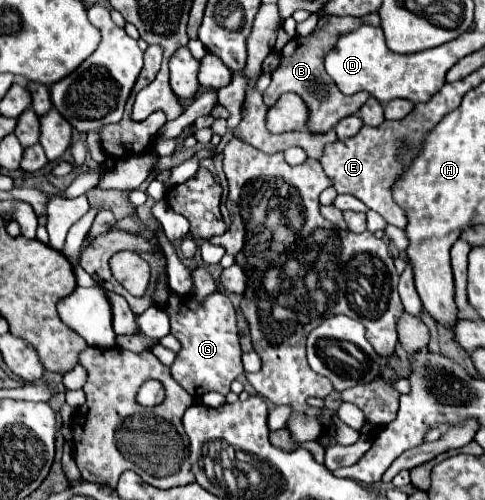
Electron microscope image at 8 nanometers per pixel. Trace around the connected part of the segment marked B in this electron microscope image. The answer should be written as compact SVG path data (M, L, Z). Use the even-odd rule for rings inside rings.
M335 16L335 18L319 18L319 24L317 28L307 36L307 38L293 38L285 44L285 48L281 50L281 62L277 66L277 70L271 72L271 84L269 88L265 90L263 94L263 102L265 104L275 104L277 98L285 92L295 92L299 94L305 104L309 106L311 110L311 130L315 132L323 132L323 130L329 130L333 128L341 118L349 116L349 114L355 114L363 104L365 100L369 98L369 94L353 94L353 96L345 96L337 86L335 82L331 82L329 74L325 72L323 68L323 60L327 56L327 52L331 48L335 48L337 40L343 36L343 34L349 34L351 30L357 30L359 26L363 24L361 18L353 18L353 16Z

